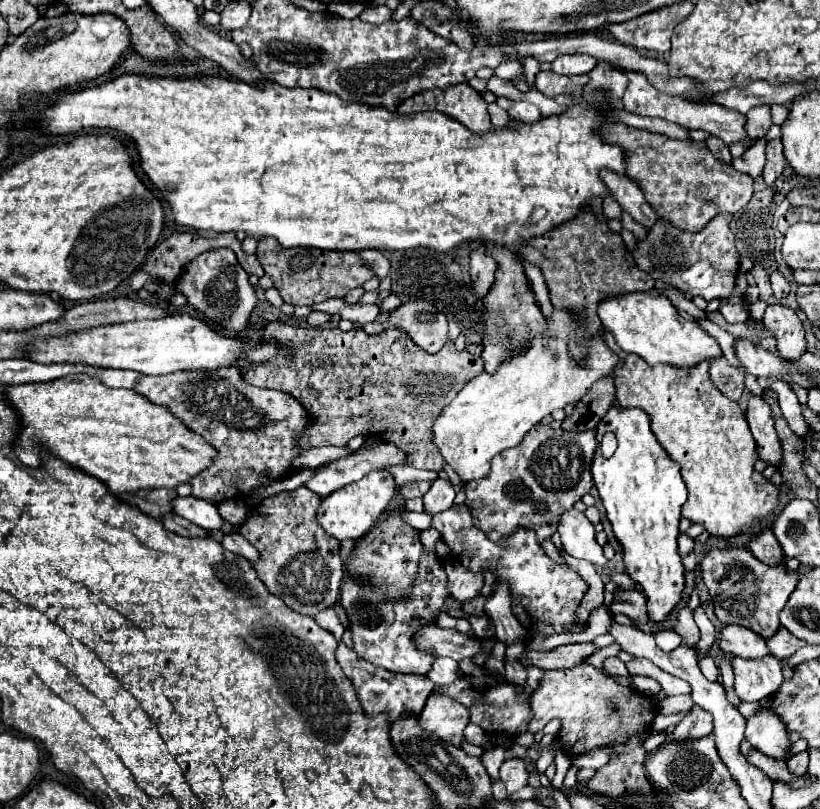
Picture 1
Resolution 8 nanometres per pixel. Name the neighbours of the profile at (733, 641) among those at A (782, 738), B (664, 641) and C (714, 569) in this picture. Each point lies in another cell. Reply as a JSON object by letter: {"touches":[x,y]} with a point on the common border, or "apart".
{"A":"apart","B":"apart","C":{"touches":[747,628]}}

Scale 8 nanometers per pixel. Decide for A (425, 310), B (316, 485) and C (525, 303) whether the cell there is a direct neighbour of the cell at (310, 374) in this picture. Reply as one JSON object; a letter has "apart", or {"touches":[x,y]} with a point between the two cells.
{"A":{"touches":[421,347]},"B":{"touches":[398,447]},"C":{"touches":[483,362]}}

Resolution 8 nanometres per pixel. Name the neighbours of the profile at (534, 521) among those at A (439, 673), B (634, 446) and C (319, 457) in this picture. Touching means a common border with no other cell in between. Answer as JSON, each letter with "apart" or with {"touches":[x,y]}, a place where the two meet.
{"A":"apart","B":{"touches":[590,466]},"C":"apart"}

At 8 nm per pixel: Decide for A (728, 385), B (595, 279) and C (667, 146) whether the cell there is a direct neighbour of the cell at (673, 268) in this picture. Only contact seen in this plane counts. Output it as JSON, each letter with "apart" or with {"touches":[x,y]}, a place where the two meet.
{"A":"apart","B":{"touches":[646,272]},"C":{"touches":[695,231]}}

